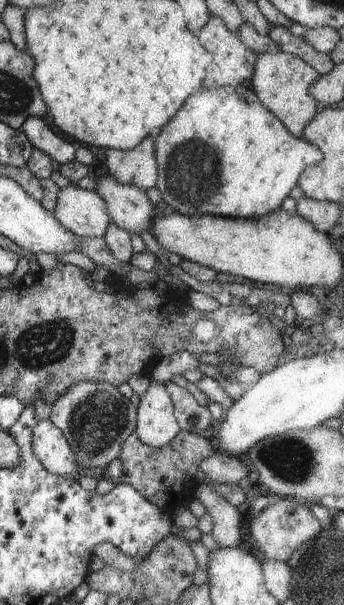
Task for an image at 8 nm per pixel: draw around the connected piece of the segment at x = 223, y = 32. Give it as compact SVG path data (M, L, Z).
M212 17L201 31L197 32L201 46L213 54L213 62L205 70L205 80L203 87L215 89L227 86L239 86L249 83L256 71L258 54L252 52L243 41L240 40L238 33L233 33L224 25L224 21L219 17Z

